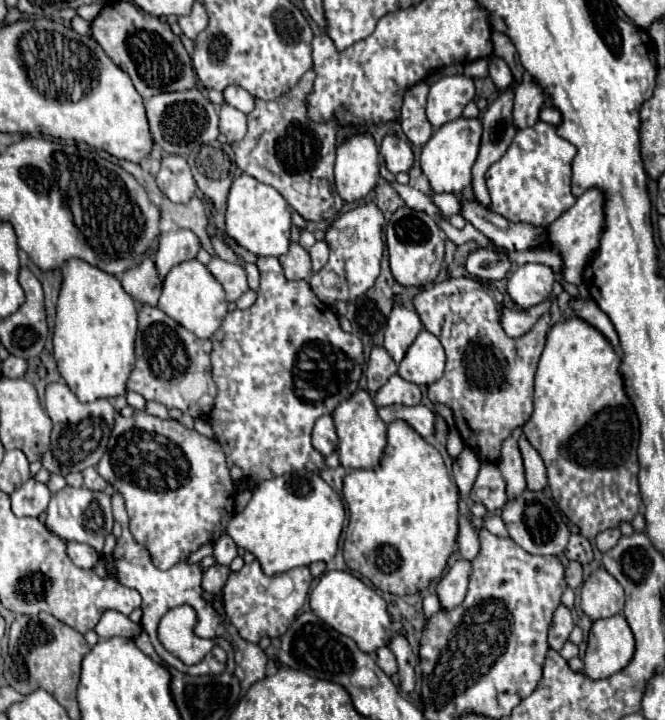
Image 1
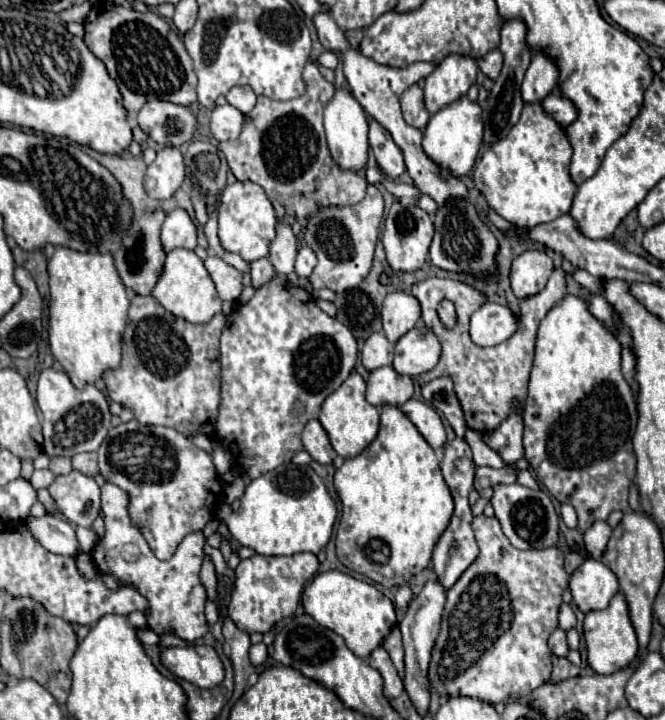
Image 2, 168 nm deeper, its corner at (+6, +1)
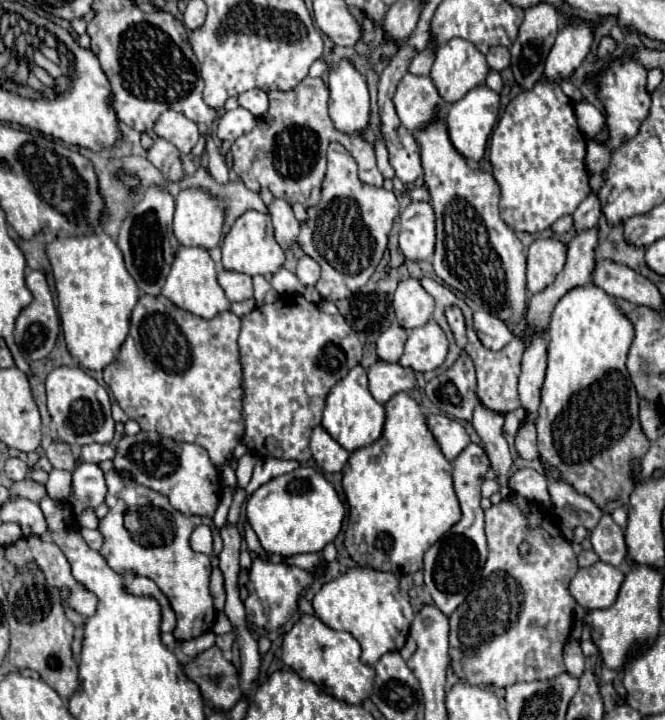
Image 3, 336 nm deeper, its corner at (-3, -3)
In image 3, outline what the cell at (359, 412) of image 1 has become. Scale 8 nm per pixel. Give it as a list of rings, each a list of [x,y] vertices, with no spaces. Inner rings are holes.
[[[357,365],[353,367],[353,371],[349,371],[345,379],[341,379],[341,383],[337,383],[329,391],[323,411],[323,427],[343,449],[353,453],[357,449],[373,445],[381,437],[383,425],[385,425],[385,409],[369,393],[367,371],[361,365]]]

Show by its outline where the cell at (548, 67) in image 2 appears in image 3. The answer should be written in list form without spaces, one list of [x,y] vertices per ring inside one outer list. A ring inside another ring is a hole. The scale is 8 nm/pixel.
[[[593,21],[567,25],[559,31],[555,45],[545,61],[545,79],[561,83],[583,63],[593,45]]]

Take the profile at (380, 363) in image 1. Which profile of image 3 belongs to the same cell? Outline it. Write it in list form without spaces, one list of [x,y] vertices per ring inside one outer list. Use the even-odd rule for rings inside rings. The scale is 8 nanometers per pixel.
[[[393,323],[379,339],[377,339],[377,355],[381,361],[397,363],[403,355],[403,345],[407,341],[407,333],[401,325]]]

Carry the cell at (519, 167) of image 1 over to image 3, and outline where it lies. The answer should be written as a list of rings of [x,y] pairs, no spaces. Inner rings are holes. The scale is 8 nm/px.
[[[537,81],[533,91],[525,91],[515,99],[511,99],[491,135],[491,145],[489,145],[493,177],[501,189],[501,201],[499,201],[501,219],[515,231],[541,233],[549,229],[557,219],[571,215],[577,209],[577,205],[585,201],[591,193],[589,173],[585,167],[585,147],[587,139],[577,127],[573,115],[573,103],[557,83]]]

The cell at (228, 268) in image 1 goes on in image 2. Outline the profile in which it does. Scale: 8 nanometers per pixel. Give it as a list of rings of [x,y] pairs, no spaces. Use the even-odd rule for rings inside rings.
[[[208,257],[204,265],[216,285],[218,297],[222,301],[236,301],[242,293],[242,273],[232,265],[224,263],[220,257]]]

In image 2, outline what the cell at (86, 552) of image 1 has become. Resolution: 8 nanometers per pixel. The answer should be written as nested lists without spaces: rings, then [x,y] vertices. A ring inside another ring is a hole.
[[[46,513],[44,517],[28,515],[28,519],[24,519],[24,523],[26,523],[28,531],[32,531],[34,539],[48,551],[66,555],[66,557],[74,557],[80,551],[74,527],[68,521]]]

